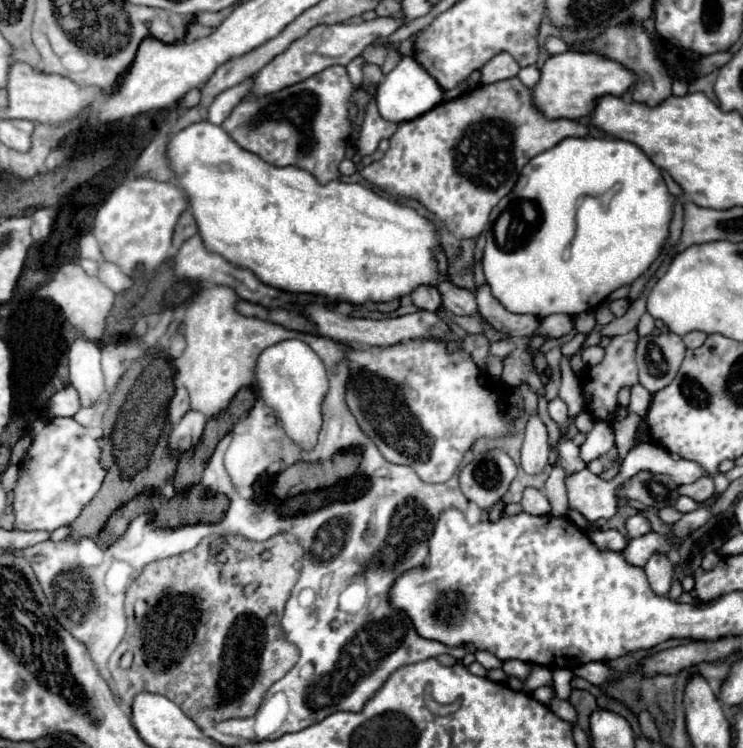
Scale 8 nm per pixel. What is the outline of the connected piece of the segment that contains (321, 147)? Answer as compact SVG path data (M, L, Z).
M327 67L325 71L295 83L291 87L285 87L277 93L269 93L265 97L247 95L241 99L241 103L233 109L233 113L223 121L223 129L233 137L233 141L240 147L251 153L261 155L269 165L275 167L287 167L293 165L297 169L309 171L317 181L329 183L333 179L339 179L339 163L345 159L345 147L351 135L351 121L349 121L349 99L353 93L353 85L349 81L345 67Z

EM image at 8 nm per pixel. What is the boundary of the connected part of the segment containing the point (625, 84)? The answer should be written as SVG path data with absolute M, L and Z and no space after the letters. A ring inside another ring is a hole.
M565 51L553 55L541 67L539 83L531 89L533 105L545 113L549 119L579 119L593 111L595 99L603 95L623 95L633 85L633 73L627 71L617 61L605 59L597 53Z

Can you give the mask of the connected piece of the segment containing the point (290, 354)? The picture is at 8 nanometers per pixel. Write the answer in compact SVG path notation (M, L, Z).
M287 339L277 345L271 345L269 349L263 349L257 357L253 373L255 391L259 399L265 403L265 407L277 413L277 419L281 421L285 435L303 451L311 451L317 445L317 435L323 425L321 405L329 389L327 373L317 353L313 353L313 349L305 345L305 341Z

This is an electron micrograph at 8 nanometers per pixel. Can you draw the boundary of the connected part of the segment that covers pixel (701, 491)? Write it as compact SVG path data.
M701 477L695 483L681 485L679 487L679 493L681 495L687 495L687 497L699 501L699 503L703 503L703 501L707 501L715 493L715 485L713 485L713 479L711 477Z

